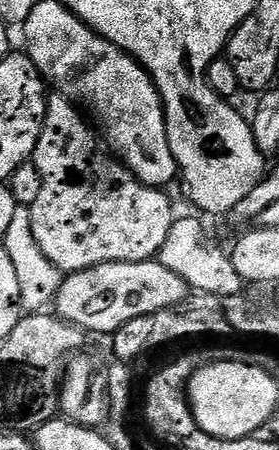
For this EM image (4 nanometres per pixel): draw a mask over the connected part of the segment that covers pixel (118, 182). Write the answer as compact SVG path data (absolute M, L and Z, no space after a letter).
M48 96L45 119L33 158L33 164L41 175L41 191L37 194L37 203L29 207L37 247L41 247L45 259L49 259L49 263L56 265L64 275L114 261L152 260L161 251L177 213L171 210L171 201L163 194L166 192L162 188L142 185L130 169L114 156L99 153L100 138L85 117L83 122L82 116L84 114L67 98Z

